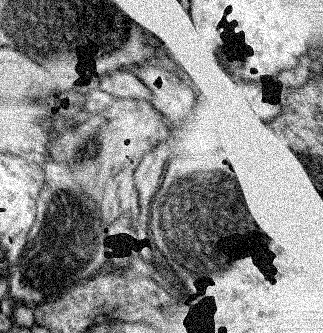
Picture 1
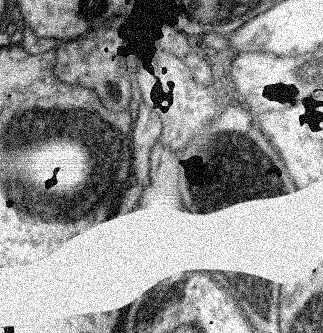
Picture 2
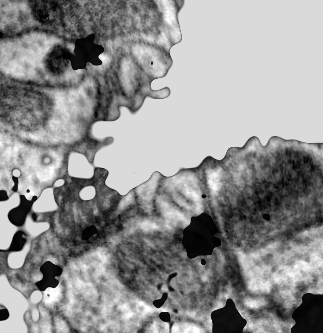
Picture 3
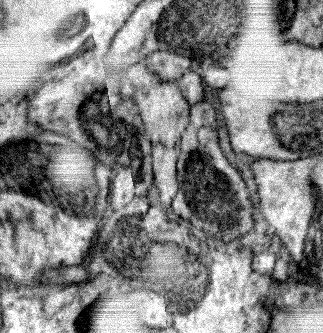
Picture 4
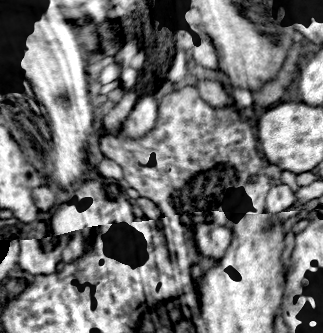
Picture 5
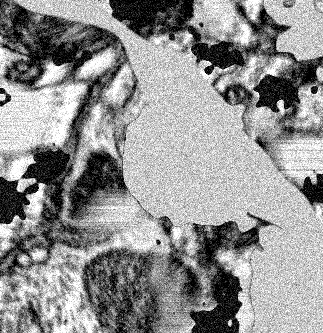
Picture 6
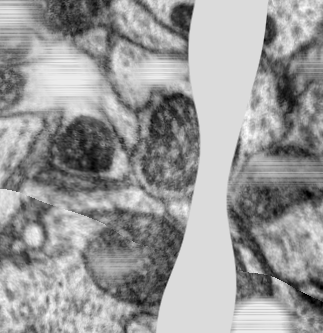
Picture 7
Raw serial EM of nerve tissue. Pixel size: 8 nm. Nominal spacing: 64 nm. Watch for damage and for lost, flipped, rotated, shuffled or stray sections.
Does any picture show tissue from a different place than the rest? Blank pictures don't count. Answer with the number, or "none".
5

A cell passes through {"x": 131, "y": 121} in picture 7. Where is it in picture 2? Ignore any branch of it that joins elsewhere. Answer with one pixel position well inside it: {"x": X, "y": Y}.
{"x": 164, "y": 164}

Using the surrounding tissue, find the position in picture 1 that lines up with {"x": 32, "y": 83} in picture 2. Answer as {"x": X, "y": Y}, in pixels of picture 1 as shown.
{"x": 307, "y": 124}

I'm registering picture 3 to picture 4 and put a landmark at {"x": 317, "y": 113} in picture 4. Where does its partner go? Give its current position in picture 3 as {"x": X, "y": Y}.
{"x": 10, "y": 90}

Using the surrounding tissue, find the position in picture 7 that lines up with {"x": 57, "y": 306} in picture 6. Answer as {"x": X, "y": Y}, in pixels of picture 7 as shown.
{"x": 57, "y": 302}

